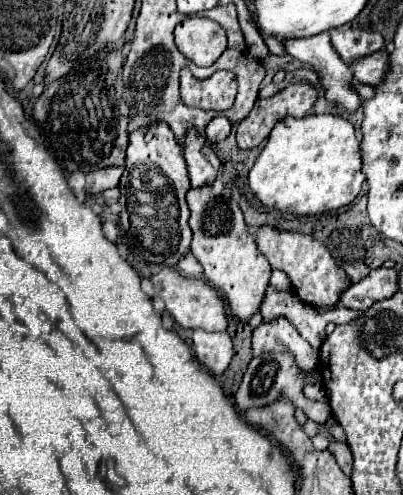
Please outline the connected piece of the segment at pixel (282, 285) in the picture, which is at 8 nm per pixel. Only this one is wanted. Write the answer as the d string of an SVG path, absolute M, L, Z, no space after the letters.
M274 270L274 272L272 272L270 284L276 286L276 290L292 290L288 276L284 276L284 272L280 272L280 270Z

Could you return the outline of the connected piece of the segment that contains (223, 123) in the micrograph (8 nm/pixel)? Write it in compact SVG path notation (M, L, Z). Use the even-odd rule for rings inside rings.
M216 116L208 126L206 126L206 132L204 132L204 138L208 140L208 144L218 144L222 142L228 134L230 134L230 120L226 116Z

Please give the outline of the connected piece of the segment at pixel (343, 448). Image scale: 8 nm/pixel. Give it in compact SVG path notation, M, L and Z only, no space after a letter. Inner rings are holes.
M336 442L332 448L328 448L334 456L336 456L336 462L340 466L340 470L350 478L352 474L352 454L350 454L350 448L346 444L340 444Z

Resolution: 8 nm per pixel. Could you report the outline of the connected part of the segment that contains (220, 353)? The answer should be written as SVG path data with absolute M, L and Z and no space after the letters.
M194 330L192 336L192 350L196 360L214 376L222 374L232 358L232 340L228 332L204 332L204 330Z

